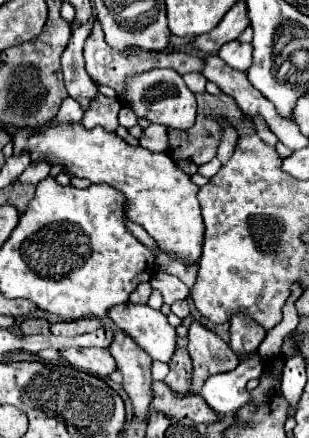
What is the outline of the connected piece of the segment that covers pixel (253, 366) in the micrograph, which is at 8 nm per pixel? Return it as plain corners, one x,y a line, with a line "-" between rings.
259,354
243,358
231,372
209,376
203,384
201,396
221,416
233,416
239,408
251,404
251,394
245,390
247,380
263,374
263,358

